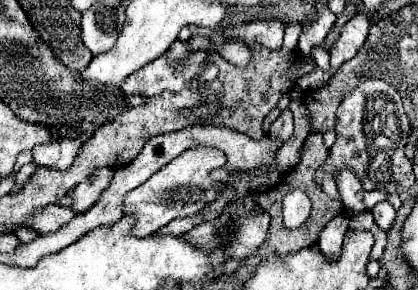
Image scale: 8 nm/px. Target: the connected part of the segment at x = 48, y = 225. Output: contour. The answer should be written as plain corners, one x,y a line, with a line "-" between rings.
48,205
46,209
34,213
24,225
32,227
38,233
54,233
56,229
64,227
68,221
72,221
76,213
70,207
60,207
60,205

